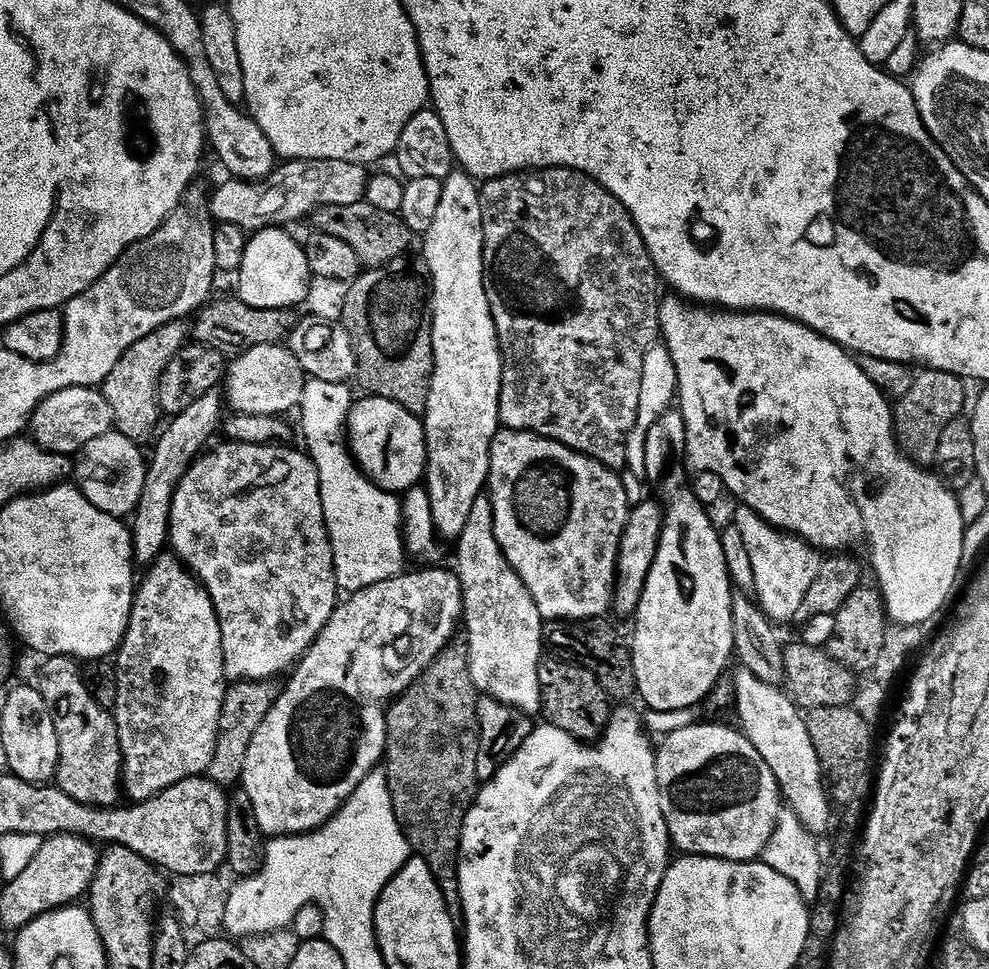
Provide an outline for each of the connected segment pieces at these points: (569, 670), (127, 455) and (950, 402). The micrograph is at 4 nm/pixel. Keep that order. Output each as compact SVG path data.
M545 658L540 661L538 686L542 716L558 730L570 734L575 740L595 742L608 729L608 719L612 717L613 705L597 680L589 679L590 673L576 664L559 658Z
M118 431L102 434L102 438L94 438L85 448L79 452L74 460L74 480L81 492L90 503L98 510L117 518L128 518L135 513L142 498L142 490L146 482L148 464L146 456L143 456L141 445L135 444Z
M920 370L915 373L908 391L894 404L894 431L901 453L917 466L936 463L939 438L948 424L961 419L964 408L965 381L954 374Z

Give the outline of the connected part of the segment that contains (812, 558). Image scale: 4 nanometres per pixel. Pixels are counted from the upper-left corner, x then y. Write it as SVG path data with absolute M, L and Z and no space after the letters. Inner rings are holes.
M740 510L734 520L734 527L741 532L750 556L754 574L753 589L760 603L759 611L773 625L793 623L820 569L821 557L817 549L791 534L773 528L755 512Z

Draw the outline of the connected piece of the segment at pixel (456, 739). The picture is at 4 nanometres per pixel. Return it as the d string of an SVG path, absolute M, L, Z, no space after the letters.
M453 642L442 649L438 658L400 696L391 701L387 709L388 741L384 747L382 770L388 779L394 814L398 818L409 849L421 856L430 866L430 874L438 882L442 894L452 898L460 891L458 866L460 865L460 839L464 819L476 803L478 781L475 766L480 742L479 722L476 716L478 693L470 674L468 646Z

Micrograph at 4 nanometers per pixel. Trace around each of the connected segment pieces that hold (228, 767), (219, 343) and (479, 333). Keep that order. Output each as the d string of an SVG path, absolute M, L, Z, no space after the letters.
M249 680L233 683L225 691L218 738L214 746L214 758L206 773L207 778L220 788L232 790L243 781L250 742L254 742L254 734L258 726L262 726L266 714L276 705L276 700L280 697L281 689L275 688L276 686L275 683L266 680Z
M239 298L215 300L205 303L195 313L190 324L190 336L195 343L218 350L225 358L241 356L246 350L254 350L254 346L279 344L298 323L296 312L286 308L255 309Z
M453 170L449 176L443 180L442 202L438 202L438 214L434 217L434 226L423 237L424 240L424 260L428 263L426 267L427 275L430 277L430 311L432 314L432 349L434 350L434 366L432 367L432 385L428 395L428 405L422 413L422 423L424 426L424 441L428 451L428 464L424 468L424 480L430 506L432 507L432 517L437 533L445 541L455 542L460 539L462 530L466 526L466 518L470 518L470 509L479 496L485 495L488 483L488 474L491 470L490 456L491 444L495 440L497 432L502 428L500 422L500 391L502 390L502 370L504 363L500 357L500 343L496 327L490 314L490 306L486 302L486 290L484 289L484 263L482 254L484 253L484 235L482 234L482 206L480 205L480 188L477 181L473 180L467 172L463 170Z

